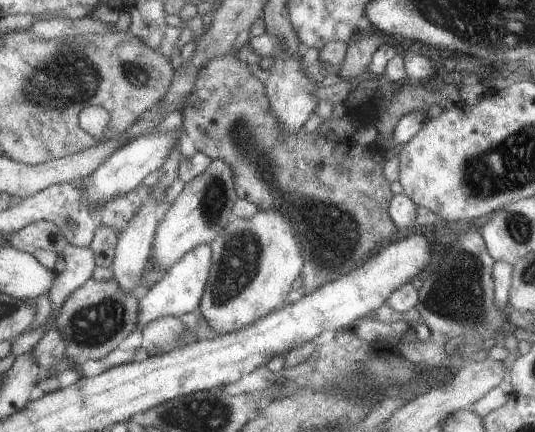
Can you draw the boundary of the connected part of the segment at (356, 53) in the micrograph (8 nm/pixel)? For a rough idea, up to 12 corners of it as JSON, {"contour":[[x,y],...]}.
{"contour":[[360,27],[346,41],[340,75],[364,73],[382,35]]}

